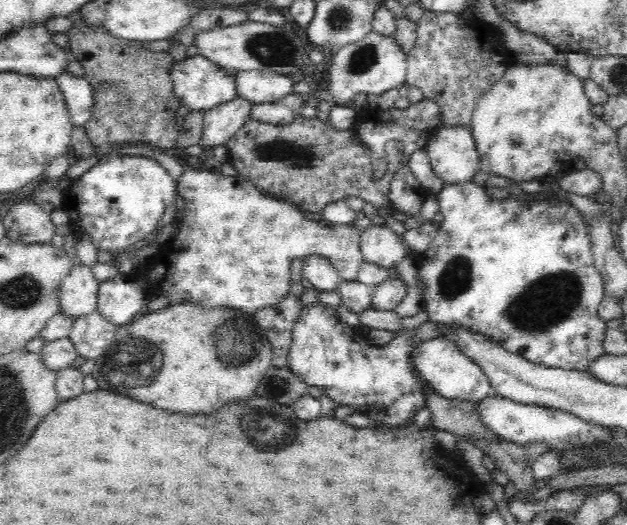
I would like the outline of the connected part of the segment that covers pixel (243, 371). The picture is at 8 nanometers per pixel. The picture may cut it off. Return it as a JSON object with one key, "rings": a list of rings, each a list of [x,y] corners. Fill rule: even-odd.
{"rings":[[[185,302],[175,304],[163,309],[153,311],[146,311],[142,316],[136,317],[134,321],[127,322],[123,326],[116,328],[116,340],[109,347],[109,349],[101,356],[101,358],[95,359],[95,365],[92,370],[92,377],[95,379],[98,385],[98,389],[101,391],[109,391],[115,393],[123,393],[127,391],[127,395],[139,395],[139,399],[147,399],[147,403],[155,403],[155,407],[167,407],[167,411],[211,411],[211,407],[219,407],[219,403],[231,403],[231,399],[251,399],[251,395],[257,396],[257,388],[259,387],[260,381],[264,378],[265,372],[272,366],[273,350],[270,341],[264,334],[264,331],[259,327],[259,324],[255,321],[253,316],[247,313],[243,313],[241,310],[233,308],[211,308],[211,311],[207,311],[207,308],[199,306],[199,304]]]}

